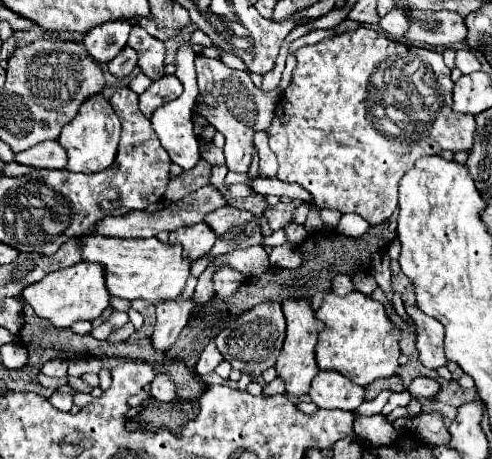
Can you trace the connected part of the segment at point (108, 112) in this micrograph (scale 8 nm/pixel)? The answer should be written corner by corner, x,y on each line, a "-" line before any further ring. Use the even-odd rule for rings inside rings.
97,94
95,98
89,98
81,106
81,112
73,118
73,122
69,122
63,128
63,134
59,136
59,144
67,152
65,170
93,174
93,172
101,172
101,170
109,168
115,162
119,134
121,134
121,122
115,116
111,104
103,98
103,94

